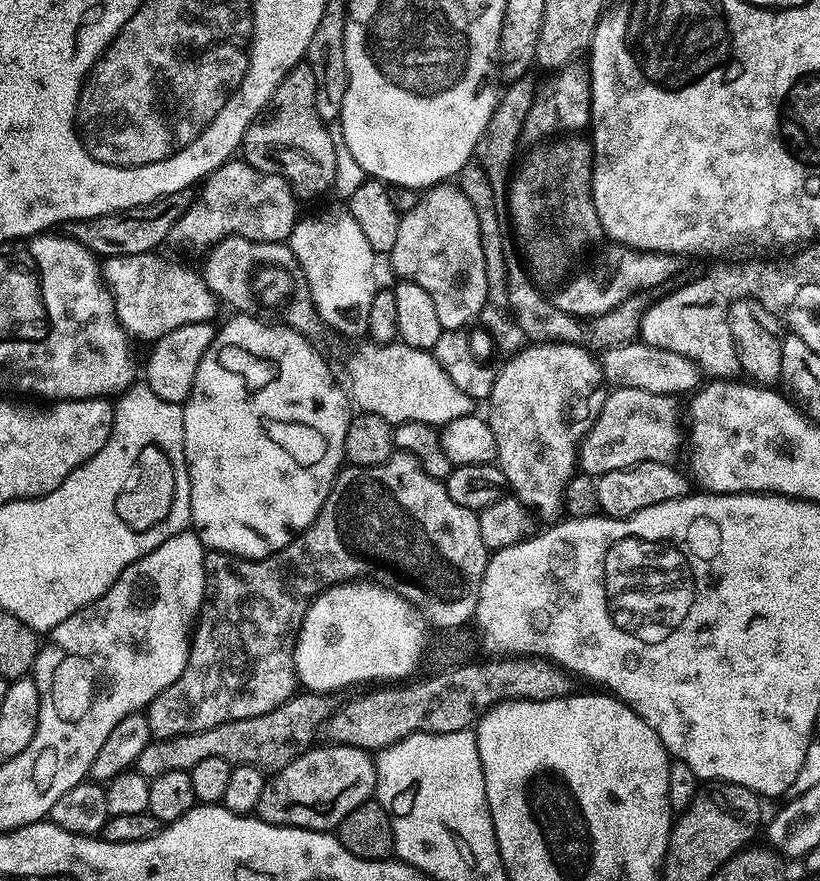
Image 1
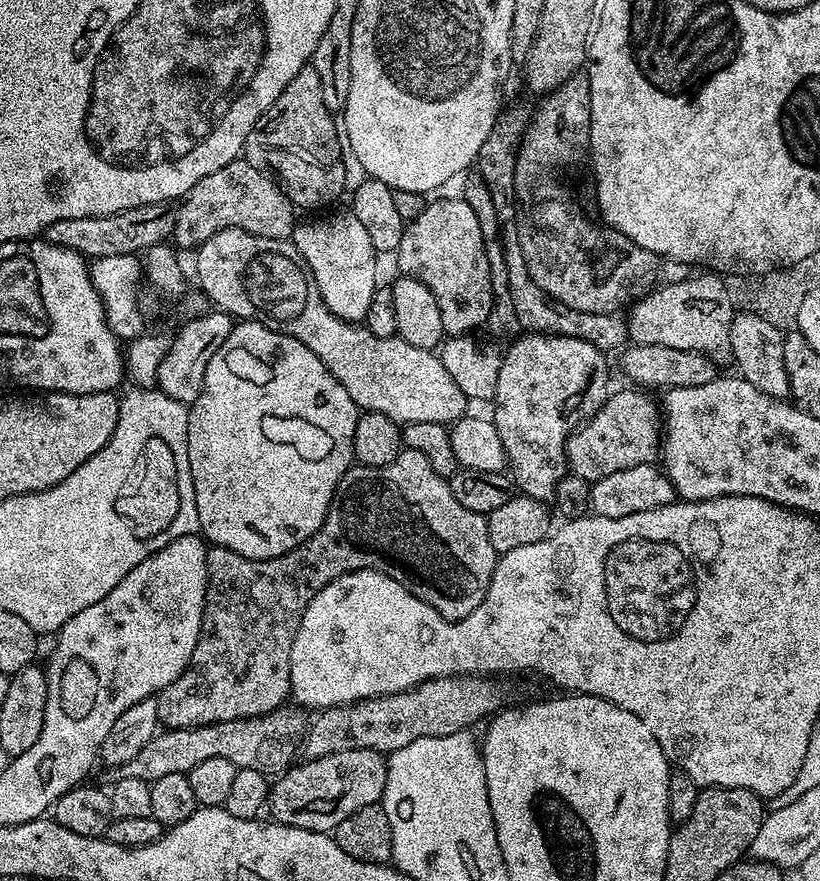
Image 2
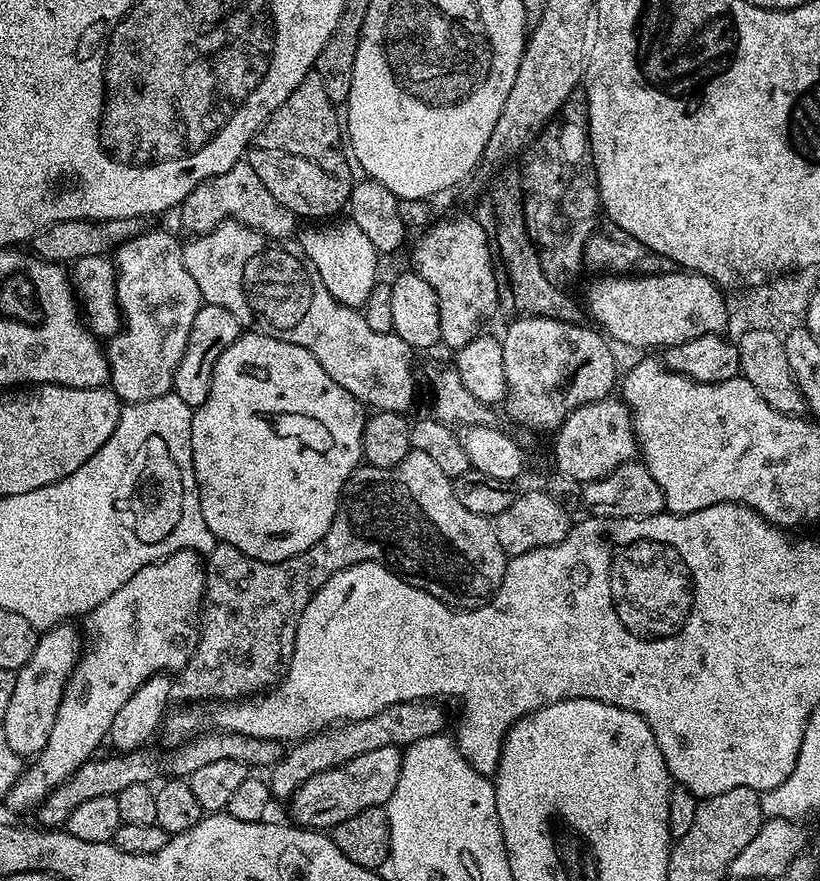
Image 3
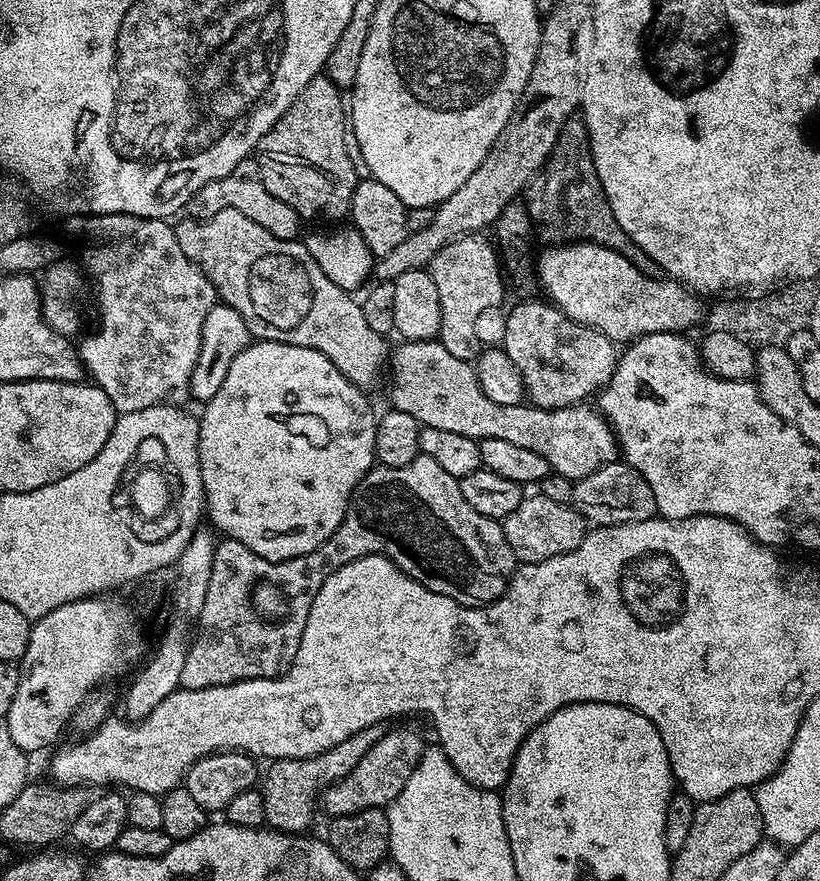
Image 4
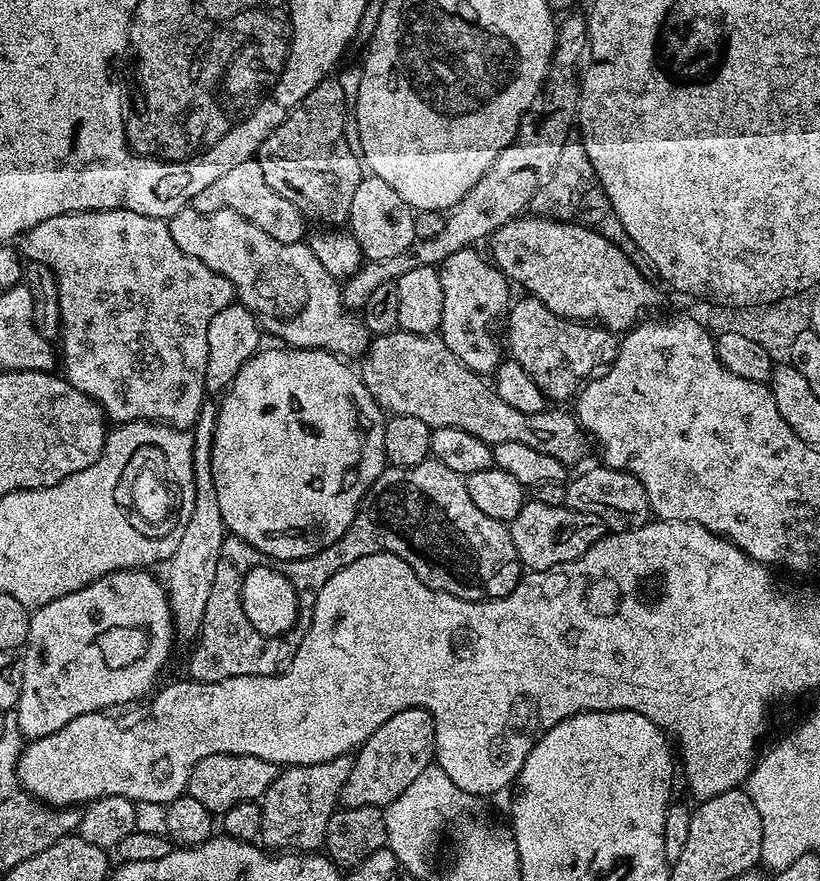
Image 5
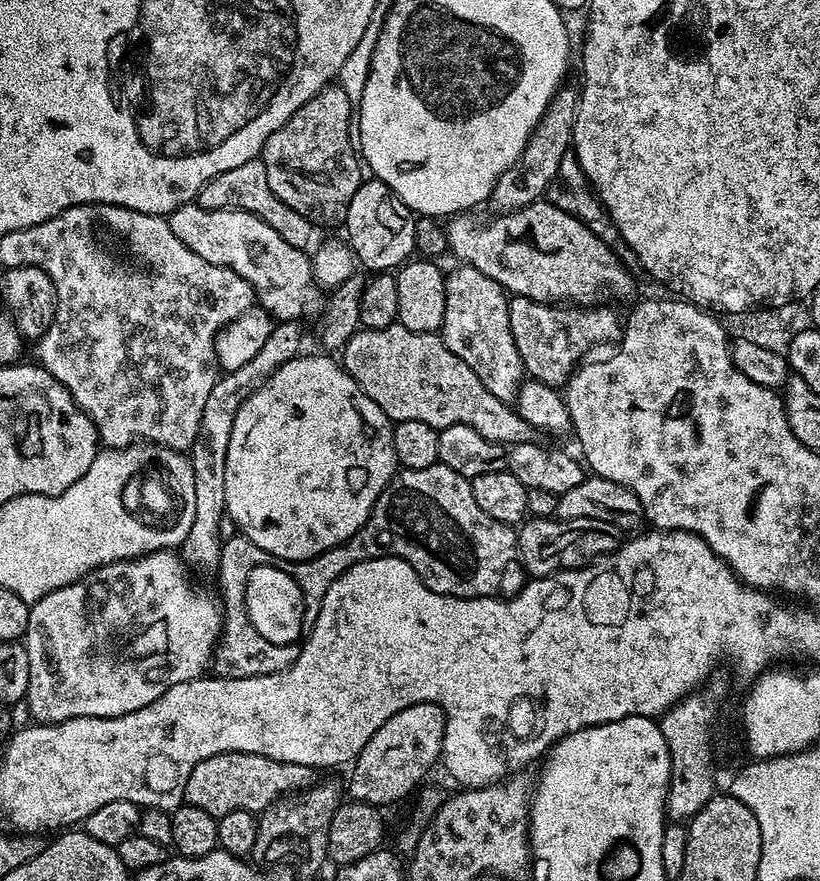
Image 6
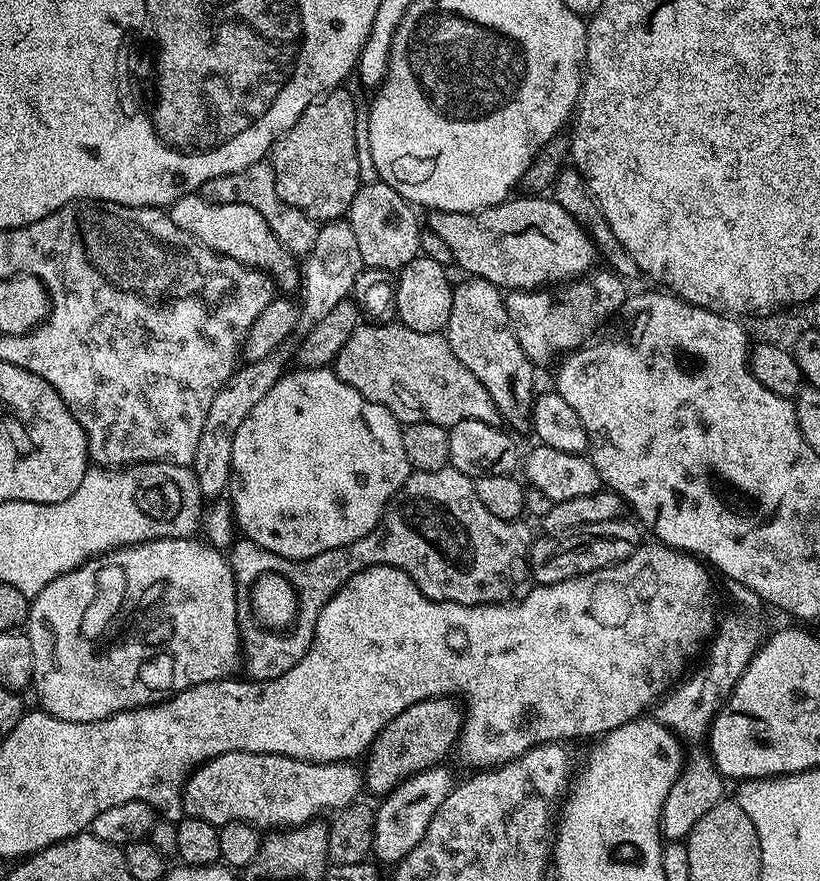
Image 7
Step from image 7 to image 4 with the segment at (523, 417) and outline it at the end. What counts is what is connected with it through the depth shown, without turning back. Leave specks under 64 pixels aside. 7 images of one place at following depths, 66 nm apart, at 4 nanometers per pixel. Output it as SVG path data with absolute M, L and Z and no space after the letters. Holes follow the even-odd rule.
M473 234L470 236L460 236L454 242L450 242L442 250L438 250L438 254L434 254L434 258L429 262L427 266L427 271L430 274L430 278L434 278L434 286L438 289L438 302L442 302L442 326L440 327L439 341L442 346L446 346L446 350L450 350L450 354L454 354L454 358L462 358L469 362L475 361L476 357L480 355L482 351L482 343L480 344L480 332L476 329L476 323L487 314L491 308L496 308L504 300L504 284L506 288L506 280L502 275L502 260L498 255L497 249L494 247L493 241L488 240L484 234Z

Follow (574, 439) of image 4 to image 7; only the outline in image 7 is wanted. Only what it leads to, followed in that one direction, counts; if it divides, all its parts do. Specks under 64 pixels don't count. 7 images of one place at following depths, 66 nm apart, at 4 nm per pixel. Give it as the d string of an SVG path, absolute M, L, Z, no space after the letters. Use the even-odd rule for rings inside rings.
M393 322L390 324L361 323L360 327L350 334L350 342L342 346L334 361L334 371L338 378L345 380L354 390L358 390L375 404L386 406L395 414L396 419L405 425L417 424L425 420L431 424L440 424L449 429L453 424L463 420L477 420L487 424L496 424L498 413L486 386L458 362L458 354L454 354L448 345L447 335L418 334L418 330L410 330L406 325Z

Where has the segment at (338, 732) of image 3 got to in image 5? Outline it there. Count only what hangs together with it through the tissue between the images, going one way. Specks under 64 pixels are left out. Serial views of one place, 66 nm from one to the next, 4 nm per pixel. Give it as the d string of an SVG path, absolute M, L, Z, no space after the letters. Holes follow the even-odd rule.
M351 755L330 758L330 762L317 764L289 764L277 771L274 782L264 791L259 801L262 810L262 830L259 843L268 850L291 850L296 854L312 854L324 848L326 826L335 814L340 804L340 792L344 788L346 778L352 769L353 757Z

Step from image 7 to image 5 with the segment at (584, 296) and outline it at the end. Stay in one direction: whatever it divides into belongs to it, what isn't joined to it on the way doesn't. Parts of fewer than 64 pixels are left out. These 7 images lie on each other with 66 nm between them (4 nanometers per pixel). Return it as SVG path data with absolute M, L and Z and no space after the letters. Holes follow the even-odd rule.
M525 295L523 299L517 304L515 301L506 313L507 351L509 348L511 359L516 360L522 370L534 378L534 382L538 382L538 390L542 390L545 398L549 401L571 401L589 377L615 361L617 337L595 323L567 320L565 316L554 314L541 300L535 300L530 295Z

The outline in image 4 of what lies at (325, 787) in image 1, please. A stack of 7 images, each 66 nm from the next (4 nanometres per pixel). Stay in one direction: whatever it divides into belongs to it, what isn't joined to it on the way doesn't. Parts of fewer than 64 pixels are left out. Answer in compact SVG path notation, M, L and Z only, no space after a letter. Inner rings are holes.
M404 728L401 732L392 732L389 736L388 733L381 735L380 740L374 742L374 746L370 746L370 750L366 750L366 754L362 754L362 762L358 762L358 766L354 766L354 770L350 770L350 774L346 774L346 778L342 778L336 784L324 789L322 793L323 811L325 808L329 812L328 816L333 818L352 815L355 812L371 808L387 809L392 800L398 798L398 794L402 794L402 786L406 786L406 778L410 778L410 774L414 774L425 747L426 741L412 728Z

